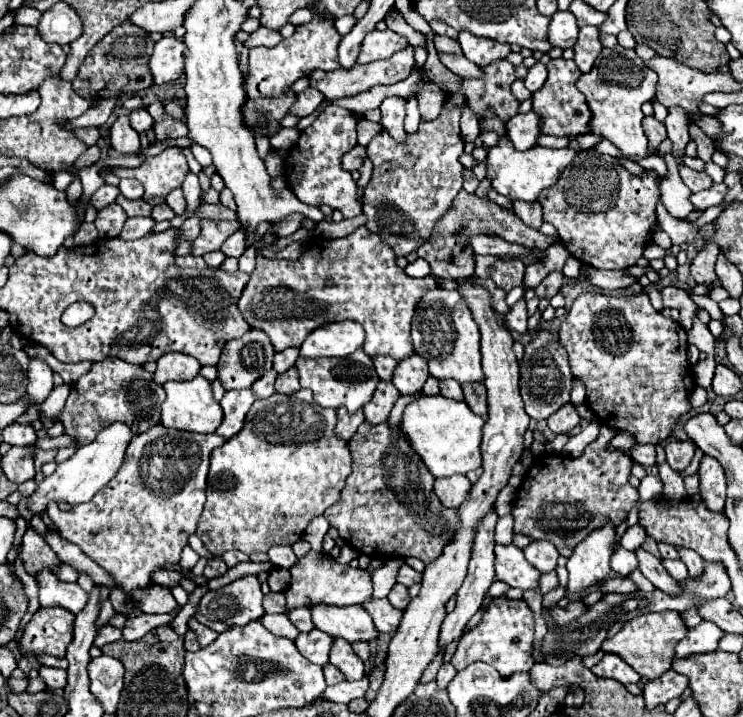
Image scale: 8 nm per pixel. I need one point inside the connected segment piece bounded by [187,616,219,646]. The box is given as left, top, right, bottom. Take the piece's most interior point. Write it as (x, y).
(205, 635)

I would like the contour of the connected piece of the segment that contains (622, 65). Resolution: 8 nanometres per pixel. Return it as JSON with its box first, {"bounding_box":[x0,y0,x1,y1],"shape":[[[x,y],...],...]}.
{"bounding_box":[577,46,657,160],"shape":[[[621,46],[603,48],[597,56],[597,62],[593,64],[593,70],[577,80],[577,88],[587,98],[587,104],[593,114],[589,124],[591,132],[613,142],[625,158],[635,160],[653,156],[653,152],[649,152],[649,142],[641,128],[641,104],[655,98],[655,86],[657,74],[643,64],[635,50],[625,50]]]}

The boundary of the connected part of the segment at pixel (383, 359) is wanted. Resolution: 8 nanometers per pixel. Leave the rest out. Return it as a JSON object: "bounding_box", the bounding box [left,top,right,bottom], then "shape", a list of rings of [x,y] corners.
{"bounding_box":[373,356,399,382],"shape":[[[375,356],[373,362],[375,362],[375,368],[377,368],[379,378],[381,378],[383,382],[391,382],[391,378],[393,378],[393,370],[397,368],[399,362],[397,362],[395,358],[389,358],[389,356]]]}

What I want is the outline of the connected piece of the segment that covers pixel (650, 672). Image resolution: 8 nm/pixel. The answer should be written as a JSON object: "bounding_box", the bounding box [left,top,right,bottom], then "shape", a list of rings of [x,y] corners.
{"bounding_box":[601,610,687,680],"shape":[[[671,610],[657,614],[649,612],[645,616],[637,616],[625,622],[623,628],[611,640],[603,642],[601,650],[619,654],[635,672],[653,680],[671,668],[671,662],[675,658],[675,646],[681,638],[685,638],[685,634],[687,634],[687,626],[679,612],[671,612]]]}

